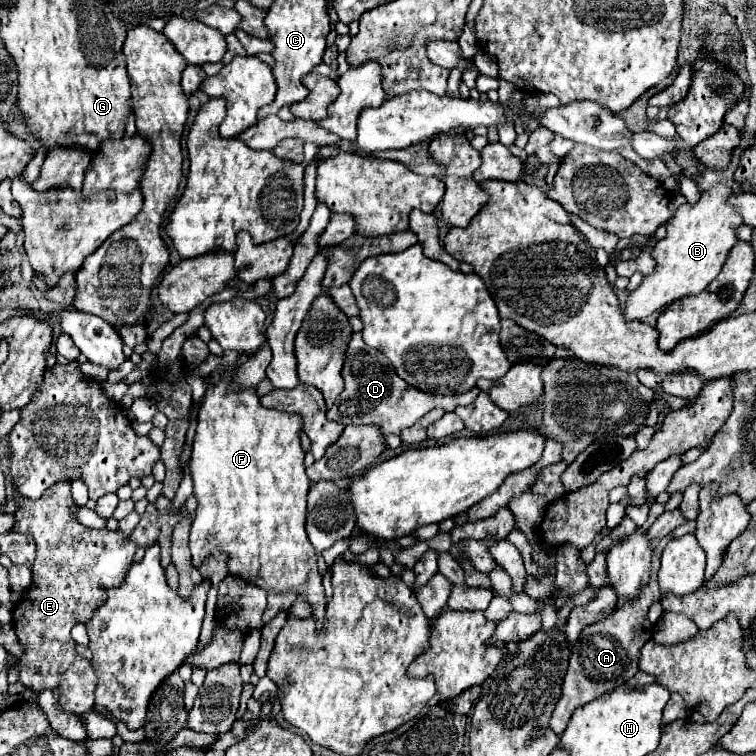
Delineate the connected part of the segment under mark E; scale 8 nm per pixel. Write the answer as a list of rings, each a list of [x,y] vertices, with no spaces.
[[[69,482],[55,484],[55,486],[53,486],[53,488],[49,488],[49,490],[47,490],[47,492],[45,492],[39,500],[23,500],[23,498],[21,498],[21,496],[17,496],[17,494],[15,494],[15,500],[17,500],[17,502],[21,502],[21,508],[15,512],[17,524],[15,524],[15,528],[13,528],[13,530],[19,530],[19,532],[31,532],[31,534],[33,534],[33,538],[35,538],[35,542],[37,542],[37,562],[33,562],[33,584],[31,584],[31,586],[29,586],[29,590],[21,596],[19,606],[15,606],[15,610],[13,610],[15,634],[17,634],[17,638],[19,638],[19,644],[25,648],[25,654],[17,660],[17,666],[19,666],[19,680],[23,682],[23,686],[25,686],[25,688],[29,688],[29,690],[33,690],[33,692],[43,692],[45,688],[51,688],[51,690],[59,688],[59,698],[57,698],[57,702],[59,702],[61,710],[71,712],[71,714],[85,714],[85,712],[93,710],[93,706],[95,706],[95,686],[97,686],[97,676],[95,676],[95,672],[93,672],[93,668],[91,668],[91,662],[83,660],[83,658],[75,652],[75,640],[71,638],[71,628],[73,628],[77,622],[87,622],[87,620],[89,620],[89,616],[93,616],[93,612],[95,612],[95,610],[99,608],[99,604],[105,600],[105,592],[107,592],[109,588],[113,588],[113,586],[121,584],[121,580],[125,578],[125,572],[127,572],[127,570],[123,570],[123,568],[121,568],[121,564],[129,564],[129,562],[121,562],[121,556],[119,556],[119,560],[115,562],[115,568],[113,568],[113,566],[111,566],[113,548],[105,548],[105,544],[121,540],[121,542],[125,542],[125,544],[135,544],[135,546],[147,548],[147,546],[151,546],[151,544],[155,544],[155,542],[157,542],[157,544],[161,546],[161,566],[163,566],[163,568],[167,568],[167,566],[171,563],[171,532],[173,532],[173,518],[171,518],[169,514],[159,514],[159,512],[157,512],[157,508],[155,508],[155,504],[147,504],[145,514],[141,516],[141,520],[139,520],[137,528],[131,532],[131,536],[123,536],[123,532],[121,532],[121,530],[109,532],[107,528],[103,528],[103,530],[85,528],[85,530],[83,530],[83,526],[81,526],[81,524],[77,524],[77,520],[75,520],[75,518],[71,516],[71,512],[69,512],[69,504],[73,504],[71,490],[69,490]]]

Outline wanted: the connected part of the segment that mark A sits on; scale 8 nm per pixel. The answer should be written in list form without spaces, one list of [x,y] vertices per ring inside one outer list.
[[[665,536],[659,546],[653,552],[653,562],[651,562],[651,578],[649,584],[645,586],[645,592],[637,598],[637,604],[623,604],[621,608],[617,608],[611,616],[599,620],[597,624],[587,626],[579,640],[571,646],[571,660],[569,660],[569,668],[563,680],[563,694],[553,710],[551,716],[551,728],[557,736],[561,736],[569,724],[569,718],[573,714],[573,710],[577,706],[583,706],[607,692],[611,692],[613,688],[625,684],[629,678],[633,678],[639,672],[637,660],[639,660],[639,652],[643,648],[643,644],[653,636],[653,626],[647,618],[649,606],[657,600],[661,600],[661,592],[659,592],[659,584],[657,584],[657,570],[659,570],[659,560],[661,560],[661,552],[667,546],[667,542],[673,540],[673,536]]]

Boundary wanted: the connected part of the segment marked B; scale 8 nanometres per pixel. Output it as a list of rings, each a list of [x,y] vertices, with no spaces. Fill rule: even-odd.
[[[715,184],[711,190],[705,190],[697,204],[683,204],[667,222],[667,236],[659,240],[653,248],[655,270],[643,278],[639,288],[631,290],[623,308],[627,322],[643,320],[657,312],[659,308],[669,306],[675,300],[685,296],[695,296],[721,272],[721,266],[727,260],[729,250],[737,242],[735,228],[741,226],[741,216],[729,208],[727,198],[741,192],[753,192],[751,184]]]

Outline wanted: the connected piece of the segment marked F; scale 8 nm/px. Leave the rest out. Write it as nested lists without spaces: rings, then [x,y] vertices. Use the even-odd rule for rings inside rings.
[[[229,372],[221,376],[221,382],[215,386],[207,384],[207,394],[203,398],[203,406],[199,410],[197,434],[193,440],[191,454],[191,478],[195,486],[195,496],[199,500],[189,548],[191,548],[191,564],[199,568],[213,552],[227,554],[227,570],[229,576],[241,578],[243,582],[255,584],[265,592],[295,592],[307,598],[311,606],[311,614],[317,620],[317,632],[321,632],[321,624],[325,620],[325,594],[321,584],[321,574],[317,570],[315,548],[307,540],[305,532],[305,514],[307,514],[307,492],[311,480],[305,474],[303,466],[303,450],[299,444],[301,418],[289,416],[279,410],[261,408],[259,396],[255,388],[249,392],[229,392]]]

